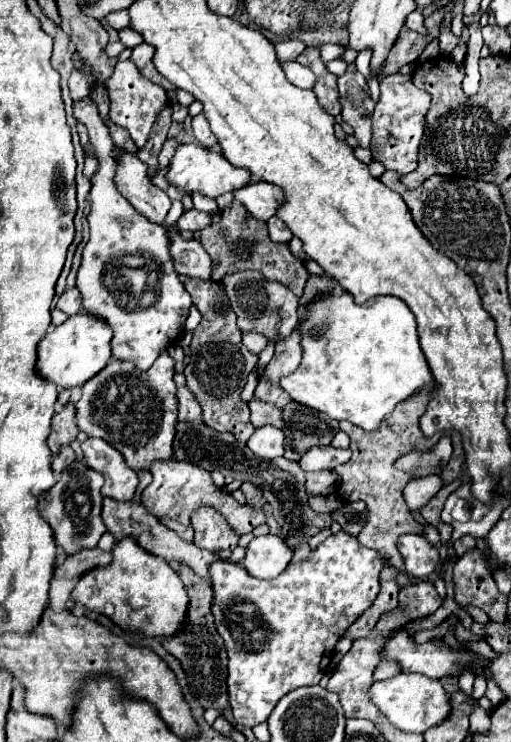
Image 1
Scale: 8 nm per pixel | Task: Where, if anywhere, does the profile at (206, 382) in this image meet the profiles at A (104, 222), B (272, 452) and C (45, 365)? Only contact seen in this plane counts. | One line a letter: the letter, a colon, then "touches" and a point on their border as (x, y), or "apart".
A: touches (188, 293)
B: touches (250, 436)
C: apart

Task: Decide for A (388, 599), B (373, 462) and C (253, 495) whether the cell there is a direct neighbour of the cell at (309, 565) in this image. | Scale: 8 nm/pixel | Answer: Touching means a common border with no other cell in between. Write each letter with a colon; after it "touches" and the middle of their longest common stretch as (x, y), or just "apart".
A: touches (376, 596)
B: touches (369, 548)
C: apart

